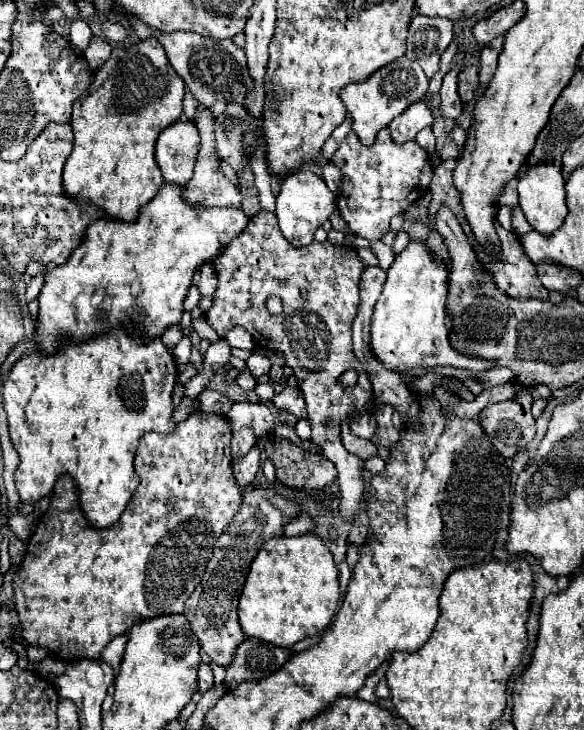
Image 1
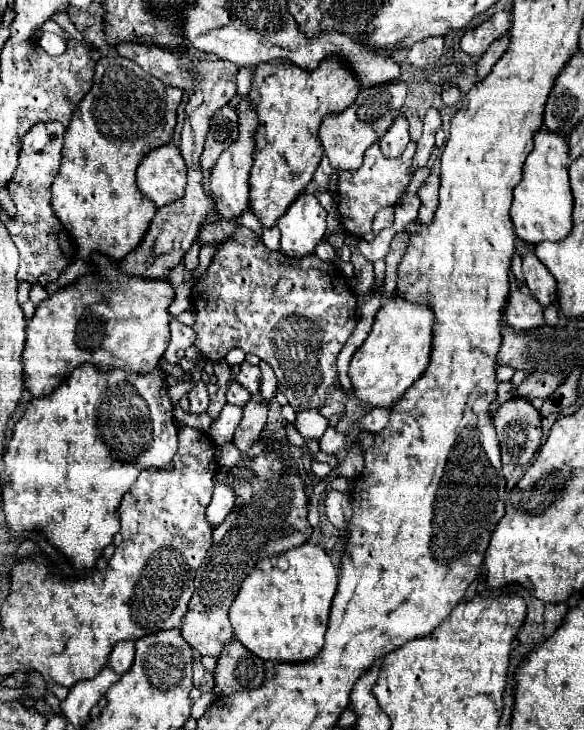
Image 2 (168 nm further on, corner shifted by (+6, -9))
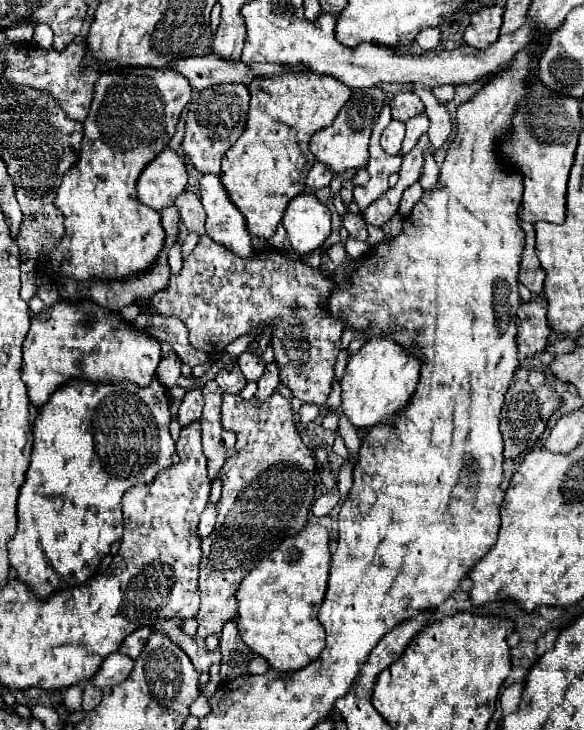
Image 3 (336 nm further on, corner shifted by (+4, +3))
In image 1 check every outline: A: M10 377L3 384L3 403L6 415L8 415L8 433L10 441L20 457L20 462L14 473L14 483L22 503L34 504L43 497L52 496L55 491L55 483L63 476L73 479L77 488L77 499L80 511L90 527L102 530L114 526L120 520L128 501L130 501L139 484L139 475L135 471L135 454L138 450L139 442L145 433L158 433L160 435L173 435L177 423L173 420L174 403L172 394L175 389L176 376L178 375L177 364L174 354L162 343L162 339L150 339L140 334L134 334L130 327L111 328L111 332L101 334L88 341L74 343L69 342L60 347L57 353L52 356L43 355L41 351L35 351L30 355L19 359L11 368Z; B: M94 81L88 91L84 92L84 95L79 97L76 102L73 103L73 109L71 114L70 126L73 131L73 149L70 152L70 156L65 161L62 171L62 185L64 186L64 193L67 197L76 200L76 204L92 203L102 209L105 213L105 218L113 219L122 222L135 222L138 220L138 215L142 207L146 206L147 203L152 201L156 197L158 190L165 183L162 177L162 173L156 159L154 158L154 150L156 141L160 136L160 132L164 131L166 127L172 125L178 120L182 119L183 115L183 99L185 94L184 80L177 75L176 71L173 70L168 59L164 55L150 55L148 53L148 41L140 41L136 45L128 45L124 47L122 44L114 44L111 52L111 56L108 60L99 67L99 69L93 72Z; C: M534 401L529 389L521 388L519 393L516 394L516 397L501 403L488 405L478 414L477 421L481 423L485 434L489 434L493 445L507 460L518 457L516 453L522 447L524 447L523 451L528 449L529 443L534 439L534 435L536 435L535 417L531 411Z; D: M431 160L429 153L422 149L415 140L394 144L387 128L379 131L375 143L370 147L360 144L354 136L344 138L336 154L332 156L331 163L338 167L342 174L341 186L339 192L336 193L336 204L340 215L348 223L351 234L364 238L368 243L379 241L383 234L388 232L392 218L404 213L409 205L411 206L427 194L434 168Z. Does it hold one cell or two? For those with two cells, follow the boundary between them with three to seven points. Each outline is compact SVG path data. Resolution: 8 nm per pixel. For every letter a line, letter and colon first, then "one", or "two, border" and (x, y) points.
A: one
B: one
C: one
D: one

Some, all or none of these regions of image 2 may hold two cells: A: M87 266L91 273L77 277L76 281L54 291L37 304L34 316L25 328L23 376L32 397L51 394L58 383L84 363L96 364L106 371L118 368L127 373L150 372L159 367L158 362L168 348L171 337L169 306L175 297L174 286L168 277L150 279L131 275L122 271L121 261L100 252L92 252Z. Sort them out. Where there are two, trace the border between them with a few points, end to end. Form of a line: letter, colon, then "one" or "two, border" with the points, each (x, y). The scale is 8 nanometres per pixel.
A: one

